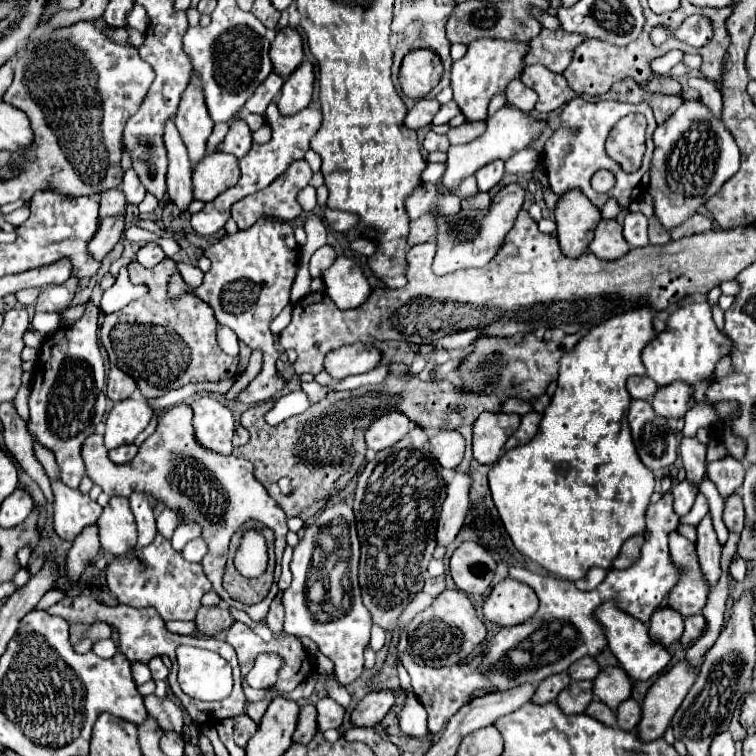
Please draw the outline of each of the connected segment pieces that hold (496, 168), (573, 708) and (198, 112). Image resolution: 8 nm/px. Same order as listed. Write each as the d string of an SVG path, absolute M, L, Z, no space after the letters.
M493 161L493 163L485 165L485 167L481 167L475 173L475 177L477 177L479 191L487 193L491 187L495 187L501 181L501 177L503 177L503 161Z
M573 681L557 697L557 705L565 713L583 713L593 701L593 681Z
M197 75L191 77L187 89L183 91L179 111L175 115L175 125L189 151L191 163L197 165L205 157L205 143L215 125L205 107L203 83Z

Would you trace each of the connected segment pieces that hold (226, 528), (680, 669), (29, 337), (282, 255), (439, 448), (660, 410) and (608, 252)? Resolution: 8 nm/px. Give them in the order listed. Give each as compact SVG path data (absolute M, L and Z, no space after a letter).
M181 403L169 409L155 429L155 433L139 447L137 457L127 465L115 465L107 457L107 447L103 445L103 435L91 435L83 443L83 461L89 479L99 485L109 497L129 497L131 493L139 491L153 497L159 505L175 509L183 515L181 523L197 523L201 525L201 537L207 543L209 551L203 557L201 565L207 579L213 583L213 591L235 609L245 611L251 619L259 621L265 619L269 611L269 603L274 600L279 592L278 579L275 578L268 595L257 605L245 605L231 599L223 587L223 575L227 565L229 541L237 529L241 529L247 521L255 519L269 527L275 534L276 565L274 575L281 575L281 560L283 551L287 547L286 535L289 531L287 517L283 509L271 499L267 489L253 477L253 465L245 459L237 459L233 455L221 455L217 451L209 451L203 447L193 429L193 411L189 405Z
M681 659L677 665L657 677L641 705L643 715L639 725L639 737L643 743L663 737L665 729L671 723L671 717L693 687L695 679L697 667L693 667L687 659Z
M29 329L24 334L23 340L26 346L39 350L43 345L44 336L38 331Z
M263 215L249 229L237 231L233 235L225 233L217 243L205 247L203 255L211 261L211 269L205 273L203 283L199 287L191 287L179 273L173 273L169 279L169 297L179 299L185 293L197 295L213 309L219 325L227 325L235 331L239 341L243 341L253 351L261 351L261 371L237 397L237 403L257 405L271 401L287 387L287 379L275 367L281 353L273 347L275 339L269 323L289 305L291 285L299 269L301 247L295 241L293 227L287 221Z
M441 429L429 437L429 451L441 463L441 467L455 469L463 459L465 439L459 431Z
M673 381L665 387L659 387L653 397L653 409L661 417L679 419L693 405L693 387L685 381Z
M601 219L601 223L595 229L595 237L589 243L589 249L605 261L623 257L629 251L629 245L621 235L621 223L617 223L615 219Z

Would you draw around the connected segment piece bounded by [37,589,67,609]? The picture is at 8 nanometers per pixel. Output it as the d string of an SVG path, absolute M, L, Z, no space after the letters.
M53 589L53 591L49 591L45 597L43 597L43 601L41 601L41 605L37 605L37 609L47 609L47 607L51 607L51 605L55 605L61 597L65 597L67 593L63 591L63 589Z

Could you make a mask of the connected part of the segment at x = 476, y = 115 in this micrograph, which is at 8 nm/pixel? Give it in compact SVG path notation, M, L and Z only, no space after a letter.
M475 39L469 43L469 49L461 61L453 61L451 69L451 89L455 103L467 121L477 121L487 117L487 107L491 99L499 93L505 93L507 85L513 79L521 79L523 59L529 53L529 43L505 41L505 39Z

